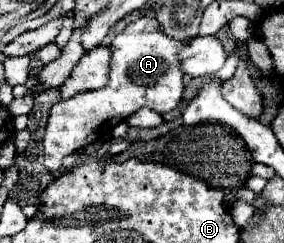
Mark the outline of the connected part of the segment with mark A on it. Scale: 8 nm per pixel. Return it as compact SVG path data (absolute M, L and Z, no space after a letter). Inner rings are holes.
M140 17L114 37L110 43L110 73L108 85L94 91L78 93L52 107L44 129L44 165L48 169L60 169L62 159L88 143L110 133L120 121L136 113L140 107L150 107L158 113L172 111L182 99L182 69L178 61L180 49L186 41L174 41L162 33L160 23L154 17Z

